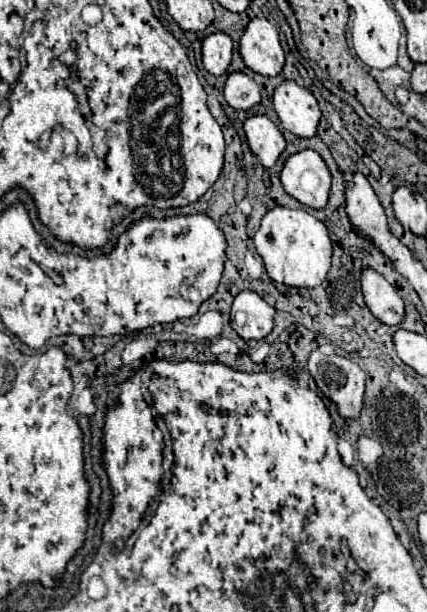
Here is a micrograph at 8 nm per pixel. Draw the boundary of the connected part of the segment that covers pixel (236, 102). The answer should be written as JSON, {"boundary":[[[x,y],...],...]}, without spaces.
{"boundary":[[[235,71],[227,77],[225,87],[223,87],[223,95],[225,95],[225,101],[233,109],[243,109],[243,111],[249,111],[251,107],[259,105],[259,101],[261,101],[261,93],[259,93],[257,83],[241,71]]]}

